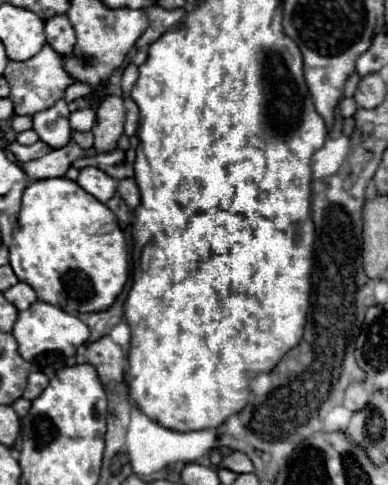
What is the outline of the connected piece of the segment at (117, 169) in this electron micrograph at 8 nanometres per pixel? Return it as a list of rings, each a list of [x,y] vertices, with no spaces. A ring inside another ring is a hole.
[[[115,148],[113,152],[101,152],[101,154],[91,156],[91,158],[79,158],[77,168],[81,170],[85,166],[95,166],[115,180],[133,178],[133,166],[125,160],[125,152],[119,148]]]

